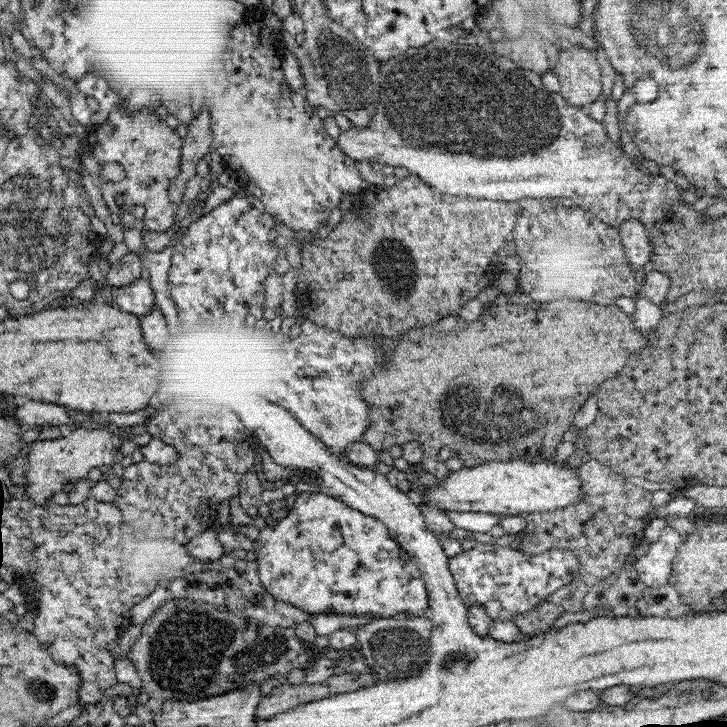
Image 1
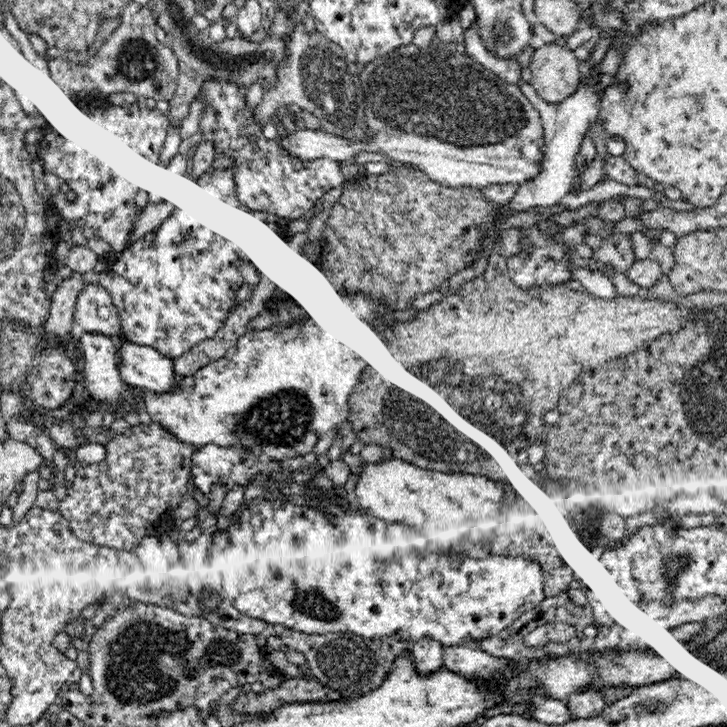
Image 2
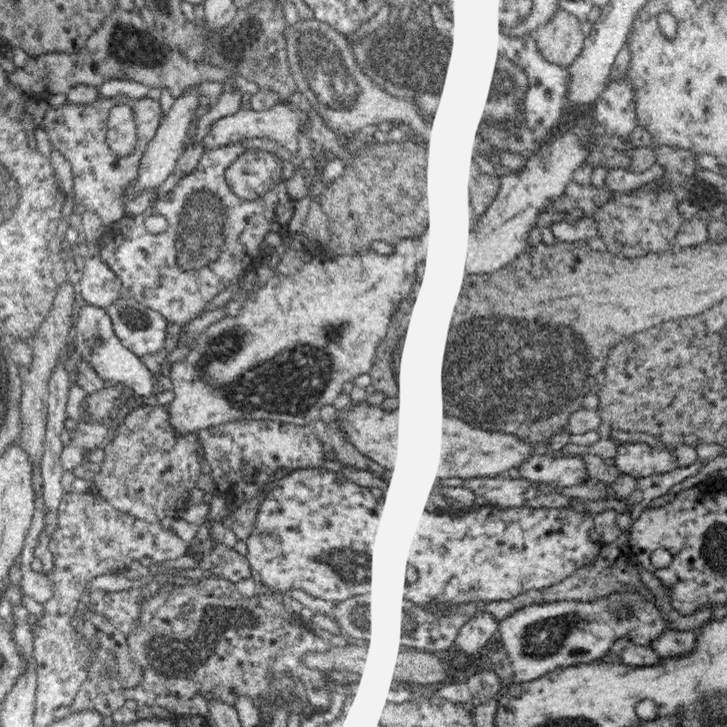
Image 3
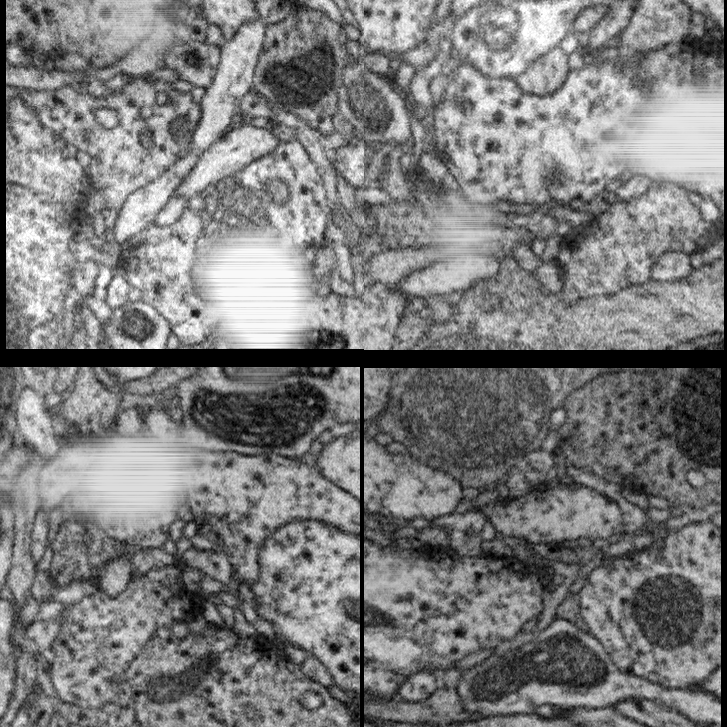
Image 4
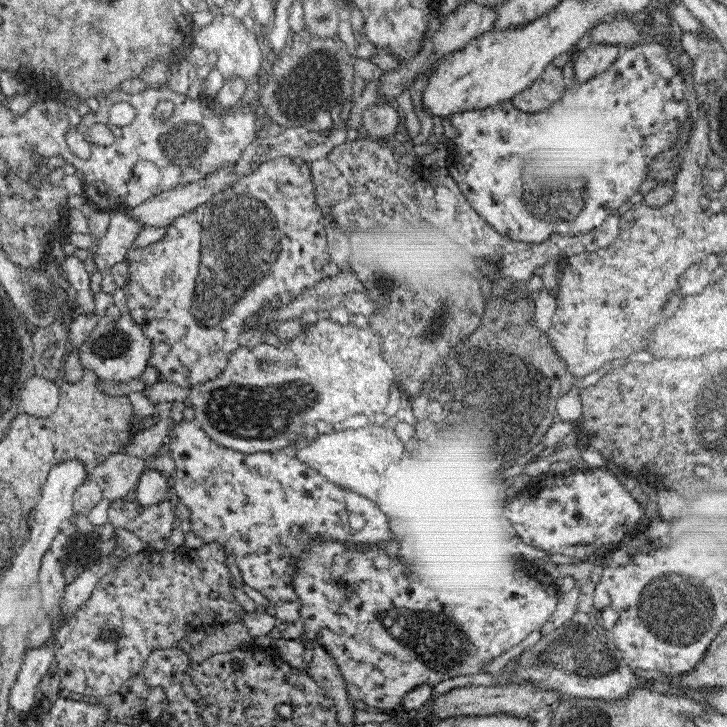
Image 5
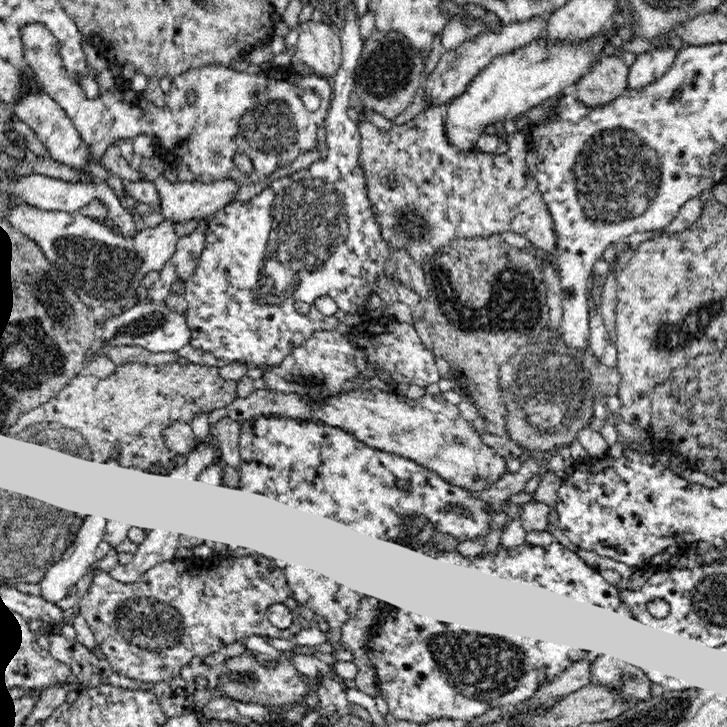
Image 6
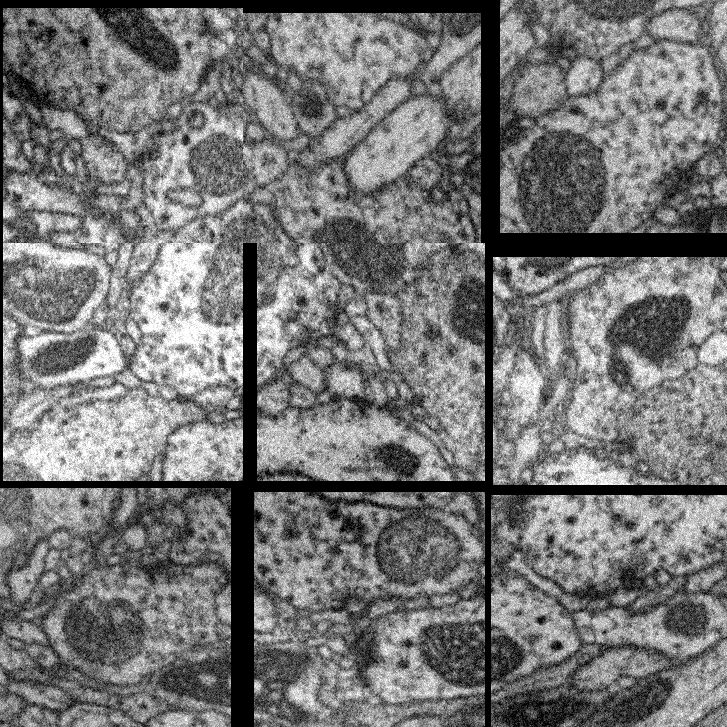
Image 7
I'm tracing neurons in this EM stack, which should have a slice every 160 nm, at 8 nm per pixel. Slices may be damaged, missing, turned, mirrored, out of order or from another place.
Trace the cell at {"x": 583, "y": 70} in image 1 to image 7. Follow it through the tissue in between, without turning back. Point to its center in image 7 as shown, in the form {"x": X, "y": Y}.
{"x": 540, "y": 90}

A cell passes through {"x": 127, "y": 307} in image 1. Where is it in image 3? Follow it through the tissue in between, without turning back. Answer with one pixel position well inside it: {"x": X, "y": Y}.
{"x": 100, "y": 286}

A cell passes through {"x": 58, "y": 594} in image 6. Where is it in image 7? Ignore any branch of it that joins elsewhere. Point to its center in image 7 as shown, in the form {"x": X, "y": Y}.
{"x": 24, "y": 582}

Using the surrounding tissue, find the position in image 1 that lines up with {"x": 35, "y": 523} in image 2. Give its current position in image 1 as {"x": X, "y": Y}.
{"x": 96, "y": 524}

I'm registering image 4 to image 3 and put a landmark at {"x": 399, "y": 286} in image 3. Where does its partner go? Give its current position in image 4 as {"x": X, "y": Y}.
{"x": 402, "y": 313}

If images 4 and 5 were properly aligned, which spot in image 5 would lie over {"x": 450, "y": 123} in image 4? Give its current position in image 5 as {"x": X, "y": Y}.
{"x": 454, "y": 137}

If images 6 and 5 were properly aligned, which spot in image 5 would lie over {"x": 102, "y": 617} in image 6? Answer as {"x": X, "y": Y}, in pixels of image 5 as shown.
{"x": 64, "y": 623}

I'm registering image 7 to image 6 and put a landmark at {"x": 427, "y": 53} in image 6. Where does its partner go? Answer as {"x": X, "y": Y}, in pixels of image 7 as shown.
{"x": 352, "y": 85}

